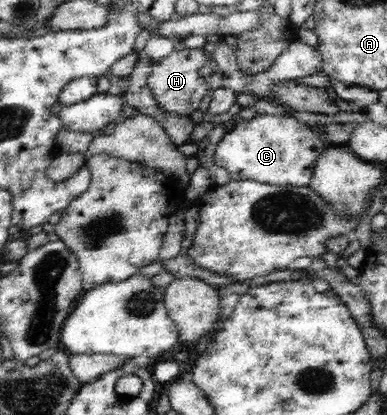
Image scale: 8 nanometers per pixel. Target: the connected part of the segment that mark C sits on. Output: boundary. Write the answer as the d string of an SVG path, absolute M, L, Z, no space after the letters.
M258 114L227 131L218 142L213 156L215 164L226 169L232 180L306 187L311 183L316 158L327 147L328 144L315 135L313 127L292 116Z

